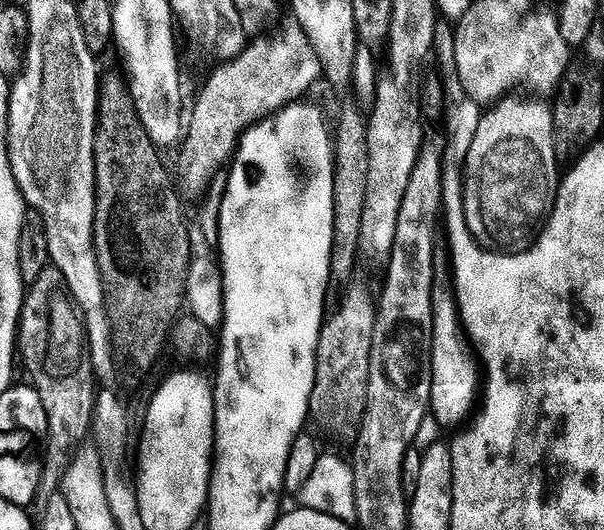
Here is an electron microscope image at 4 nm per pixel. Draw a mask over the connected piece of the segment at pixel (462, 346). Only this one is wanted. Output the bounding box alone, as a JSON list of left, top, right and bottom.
[432,301,480,423]

